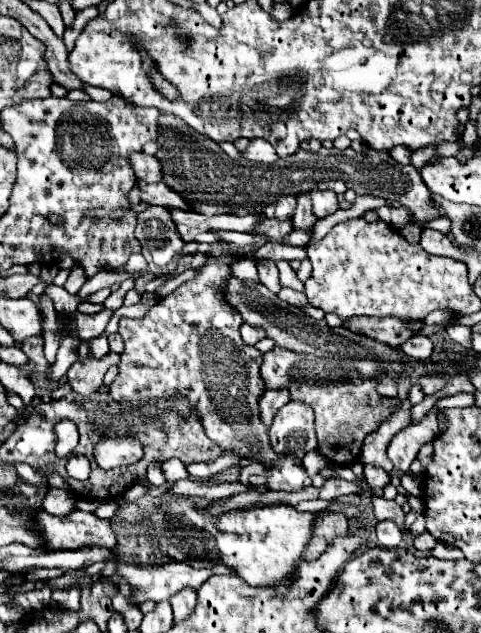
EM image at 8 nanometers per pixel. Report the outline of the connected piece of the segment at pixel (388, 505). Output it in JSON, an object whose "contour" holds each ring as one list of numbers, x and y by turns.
{"contour":[[373,496,373,508,375,508,375,516,377,520,395,520,397,524,401,524,403,528,403,518,405,518,405,512,401,510,401,506,395,502,395,500,385,500,385,498,377,498]]}

